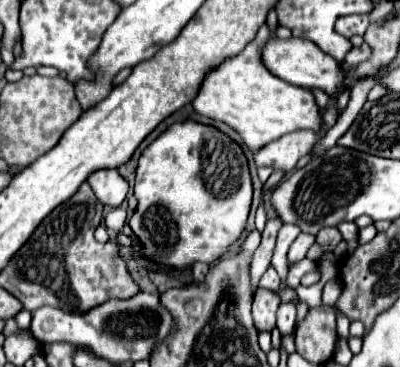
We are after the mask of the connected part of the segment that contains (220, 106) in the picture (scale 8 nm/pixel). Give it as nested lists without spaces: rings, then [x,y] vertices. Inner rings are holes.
[[[264,24],[258,30],[256,38],[238,56],[222,62],[220,68],[212,70],[206,76],[198,96],[192,102],[194,110],[202,116],[230,124],[242,136],[244,144],[250,146],[254,152],[296,130],[312,130],[314,134],[320,134],[324,124],[324,110],[318,106],[310,90],[280,80],[264,66],[260,54],[266,40],[268,26]]]

